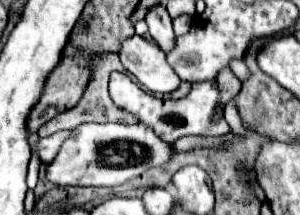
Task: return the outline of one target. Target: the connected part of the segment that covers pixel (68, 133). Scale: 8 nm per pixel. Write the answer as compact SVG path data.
M62 130L62 132L56 132L56 134L50 136L50 138L42 138L42 140L36 144L36 152L38 152L40 160L46 162L46 164L50 164L50 162L56 158L56 154L58 154L62 142L64 142L66 138L72 138L72 136L74 136L74 130Z

